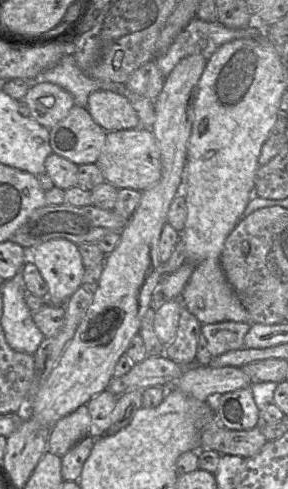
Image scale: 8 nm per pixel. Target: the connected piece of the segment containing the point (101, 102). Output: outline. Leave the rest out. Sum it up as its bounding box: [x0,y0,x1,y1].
[86,90,140,133]

